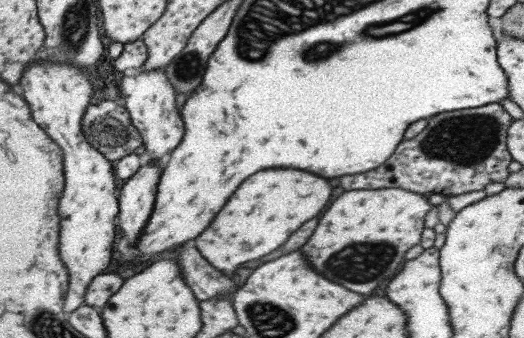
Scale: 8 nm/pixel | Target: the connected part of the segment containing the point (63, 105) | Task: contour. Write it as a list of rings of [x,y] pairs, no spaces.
[[[42,56],[40,61],[28,63],[28,69],[22,73],[22,99],[30,107],[34,123],[62,151],[64,187],[57,204],[57,215],[60,219],[58,257],[68,271],[68,291],[64,295],[62,309],[72,311],[84,304],[84,293],[88,283],[96,275],[104,273],[104,269],[110,263],[118,212],[118,200],[114,193],[116,181],[112,165],[99,151],[92,148],[82,135],[82,116],[93,93],[93,85],[83,67],[52,63]]]

